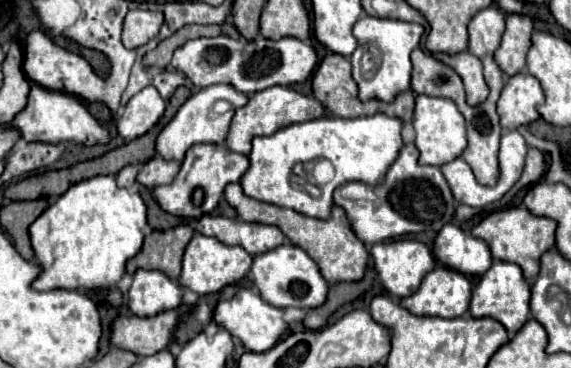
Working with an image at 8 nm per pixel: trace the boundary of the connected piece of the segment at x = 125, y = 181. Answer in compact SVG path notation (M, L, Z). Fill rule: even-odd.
M126 165L118 175L116 175L116 181L120 187L132 187L134 181L136 181L136 175L138 175L138 165Z

